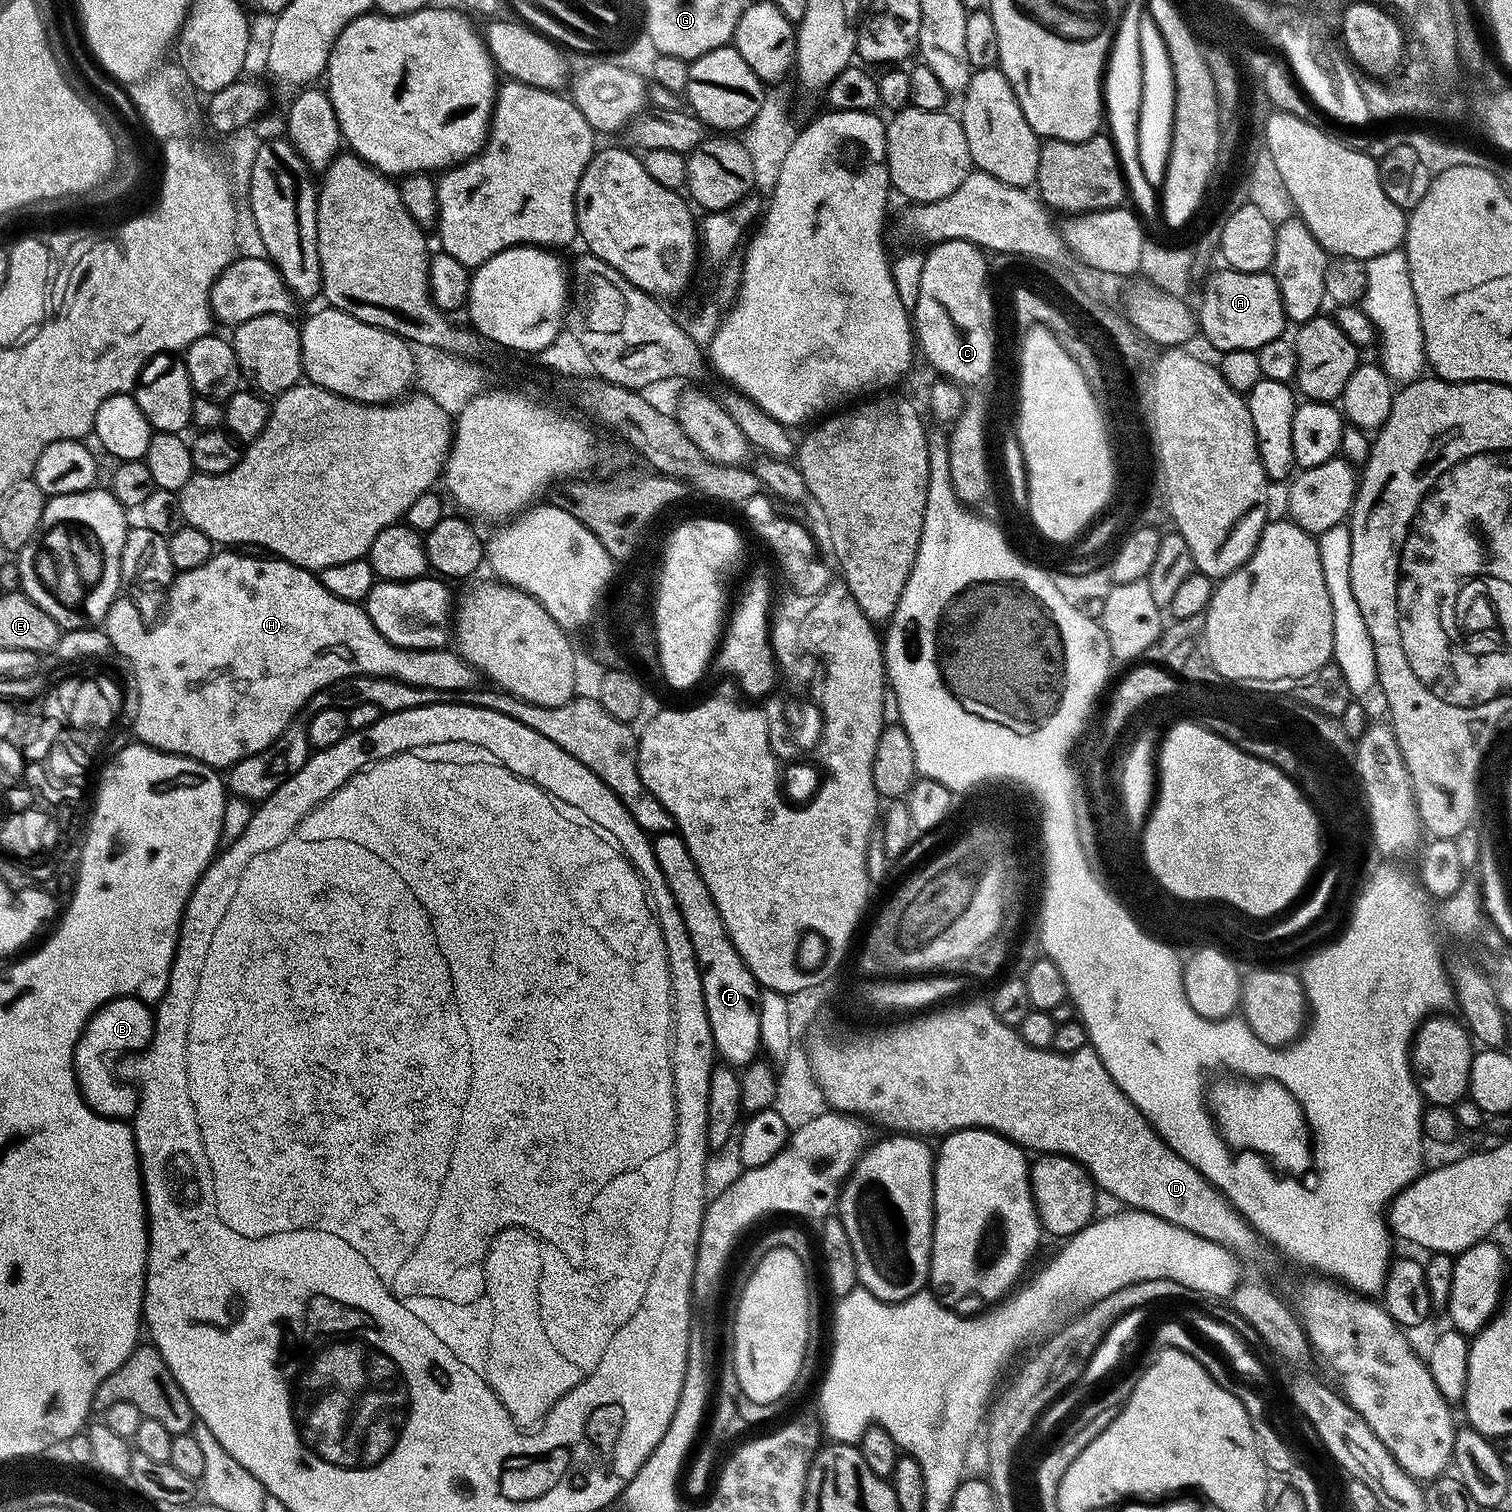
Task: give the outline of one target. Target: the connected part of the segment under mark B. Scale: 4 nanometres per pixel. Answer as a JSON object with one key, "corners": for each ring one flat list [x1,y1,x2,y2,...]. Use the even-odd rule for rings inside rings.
{"corners":[[121,996,101,1005,92,1013,87,1026,81,1032,76,1043,73,1056,73,1068,75,1070,76,1083,80,1088,88,1108,99,1116,108,1119,131,1119,135,1115,135,1107,139,1105,139,1087,135,1076,128,1077,123,1073,123,1067,119,1063,123,1058,143,1053,152,1041,155,1032,155,1015,151,1007,143,1000,133,996]]}

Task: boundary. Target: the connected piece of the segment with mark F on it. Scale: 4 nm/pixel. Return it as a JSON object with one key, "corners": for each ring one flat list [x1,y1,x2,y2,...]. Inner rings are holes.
{"corners":[[675,831,661,832,652,840,652,849,664,875,663,887,668,888,680,911,680,920,688,931,692,952,700,963,698,980,708,983,708,989,702,993,702,1007,708,1015,719,1059,728,1066,747,1066,757,1059,756,1052,761,1051,759,1018,762,1008,760,1004,756,1005,757,982,732,945,732,939,728,937,726,926,718,914,718,906,694,858,690,858,684,839]]}

